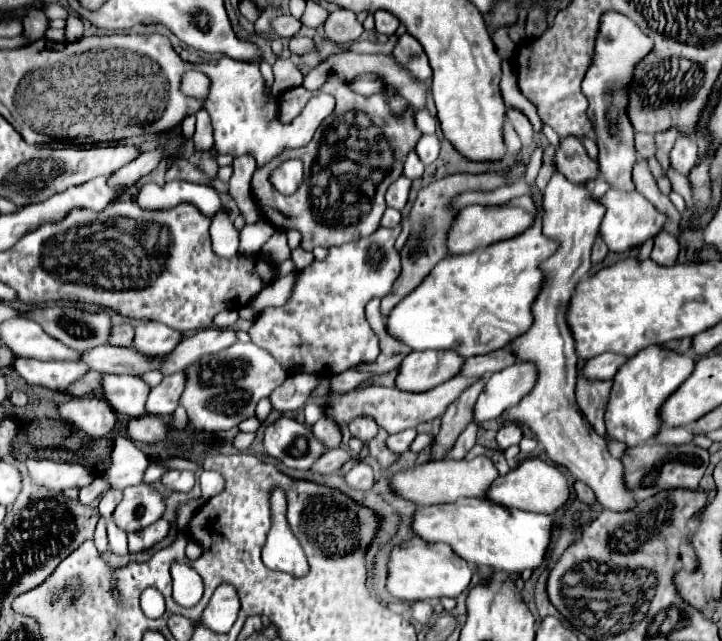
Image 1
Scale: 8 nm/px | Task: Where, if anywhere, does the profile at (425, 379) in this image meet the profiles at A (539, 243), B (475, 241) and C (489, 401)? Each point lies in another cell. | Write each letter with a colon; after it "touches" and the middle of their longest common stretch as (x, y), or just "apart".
A: touches (440, 350)
B: apart
C: apart

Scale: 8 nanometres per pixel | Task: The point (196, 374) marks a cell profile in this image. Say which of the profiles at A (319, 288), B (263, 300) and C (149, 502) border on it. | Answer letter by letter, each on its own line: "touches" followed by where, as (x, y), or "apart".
A: touches (271, 356)
B: apart
C: apart

